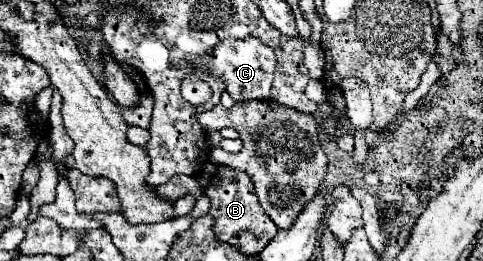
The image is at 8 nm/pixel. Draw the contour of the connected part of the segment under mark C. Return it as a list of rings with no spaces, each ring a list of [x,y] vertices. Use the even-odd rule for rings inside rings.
[[[224,38],[212,52],[194,60],[196,68],[208,68],[208,74],[222,80],[226,84],[226,92],[232,96],[234,102],[246,100],[268,100],[272,90],[272,74],[276,68],[276,56],[270,46],[260,42],[258,38]]]

